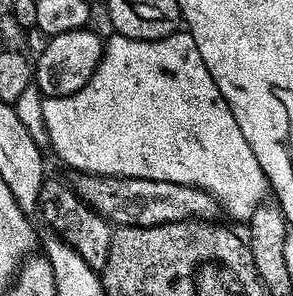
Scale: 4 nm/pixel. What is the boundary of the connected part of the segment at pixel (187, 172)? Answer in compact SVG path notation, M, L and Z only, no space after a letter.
M181 30L176 35L165 40L154 42L142 42L131 40L125 36L113 35L104 45L104 57L90 82L78 94L61 100L45 99L44 103L44 128L48 131L48 140L56 151L56 156L64 164L73 168L73 173L87 174L90 176L117 176L119 180L153 180L154 182L174 182L182 186L200 188L203 192L209 192L220 202L221 209L228 212L236 220L251 221L252 215L260 209L270 196L268 176L262 170L258 158L254 158L254 150L250 150L250 142L242 130L238 130L238 118L230 110L226 98L222 98L222 90L214 82L210 70L206 70L206 62L202 62L202 54L198 50L198 42L189 36L187 31Z

